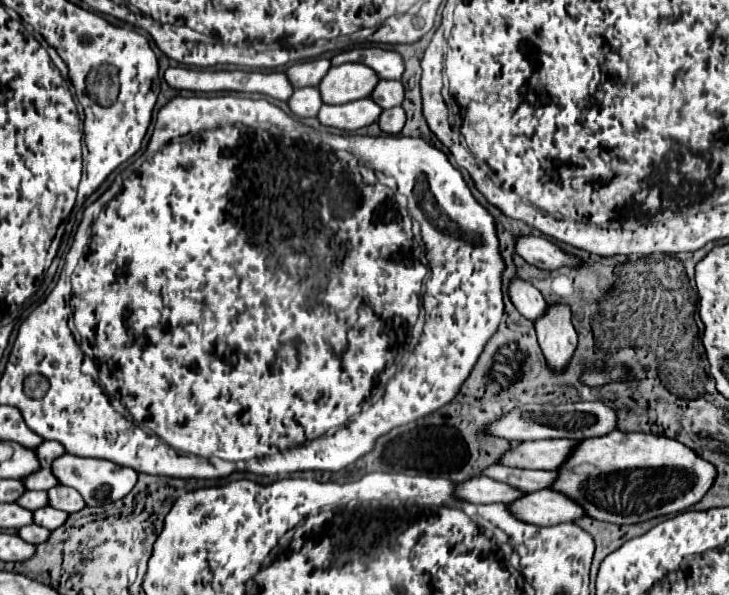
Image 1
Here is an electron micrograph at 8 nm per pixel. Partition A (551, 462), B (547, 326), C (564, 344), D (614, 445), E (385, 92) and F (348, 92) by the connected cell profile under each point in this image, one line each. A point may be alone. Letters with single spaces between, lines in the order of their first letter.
A
B C
D
E
F

